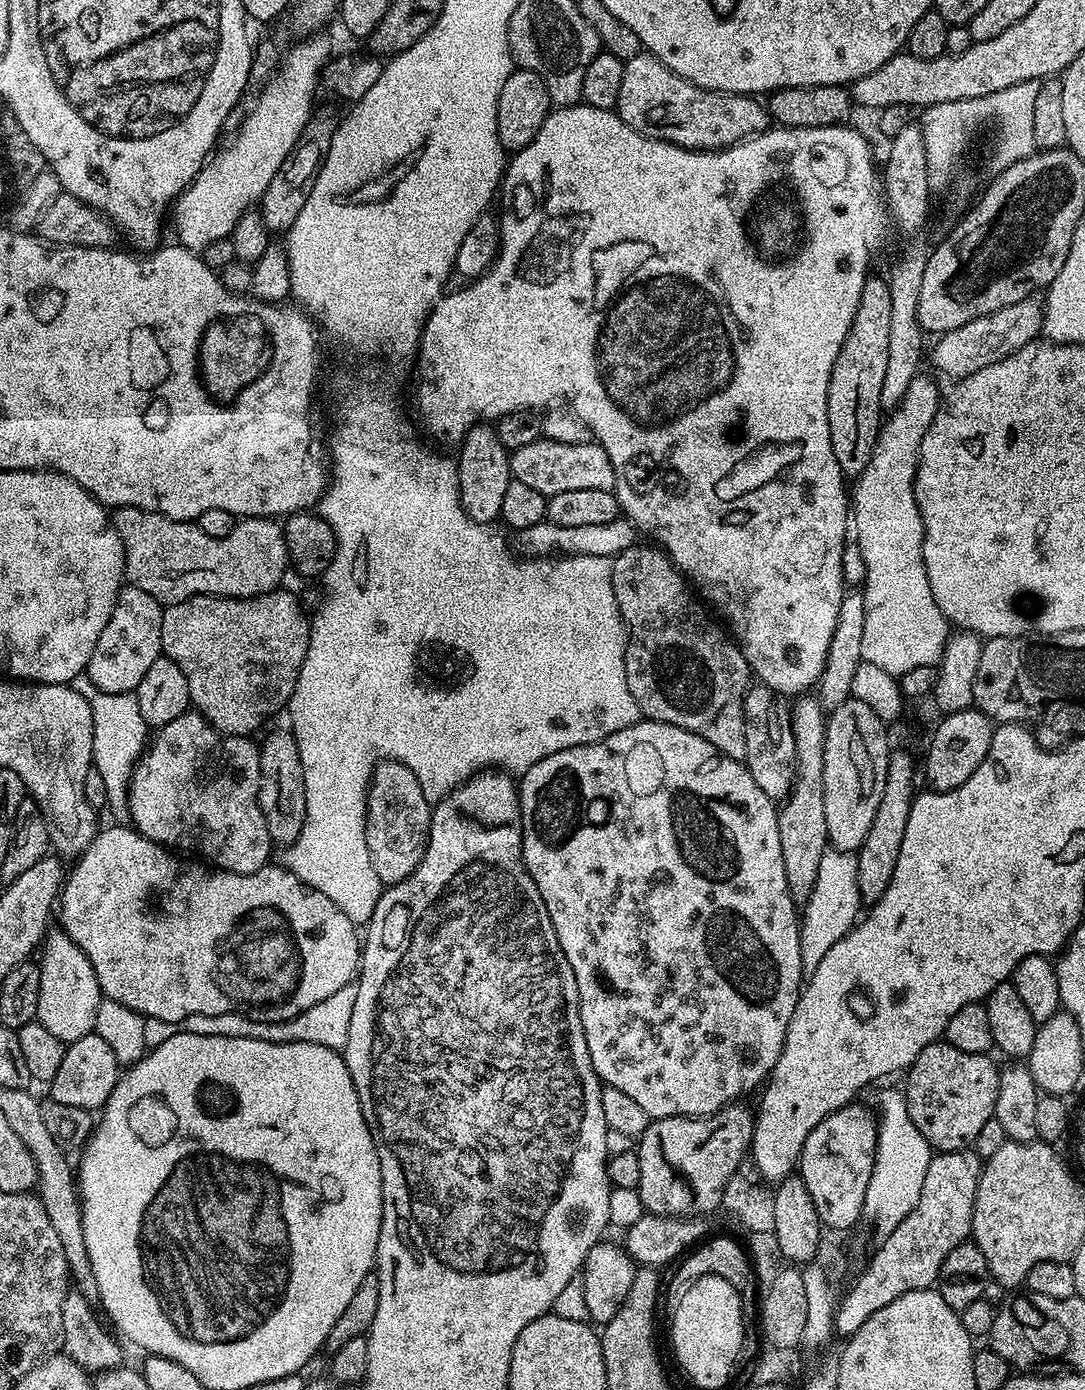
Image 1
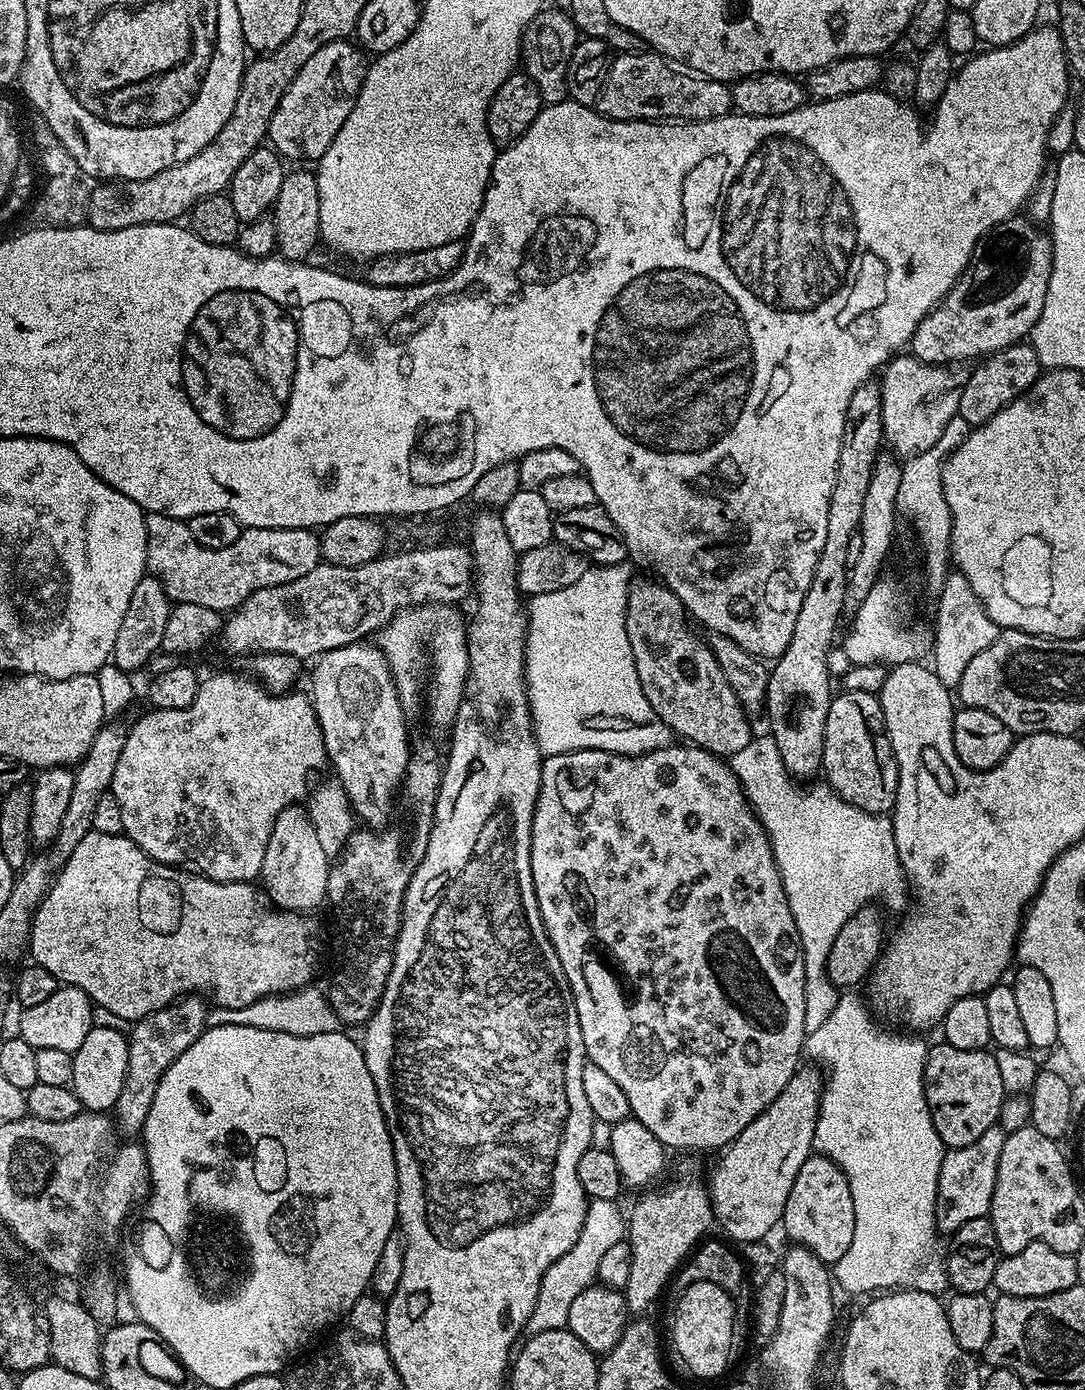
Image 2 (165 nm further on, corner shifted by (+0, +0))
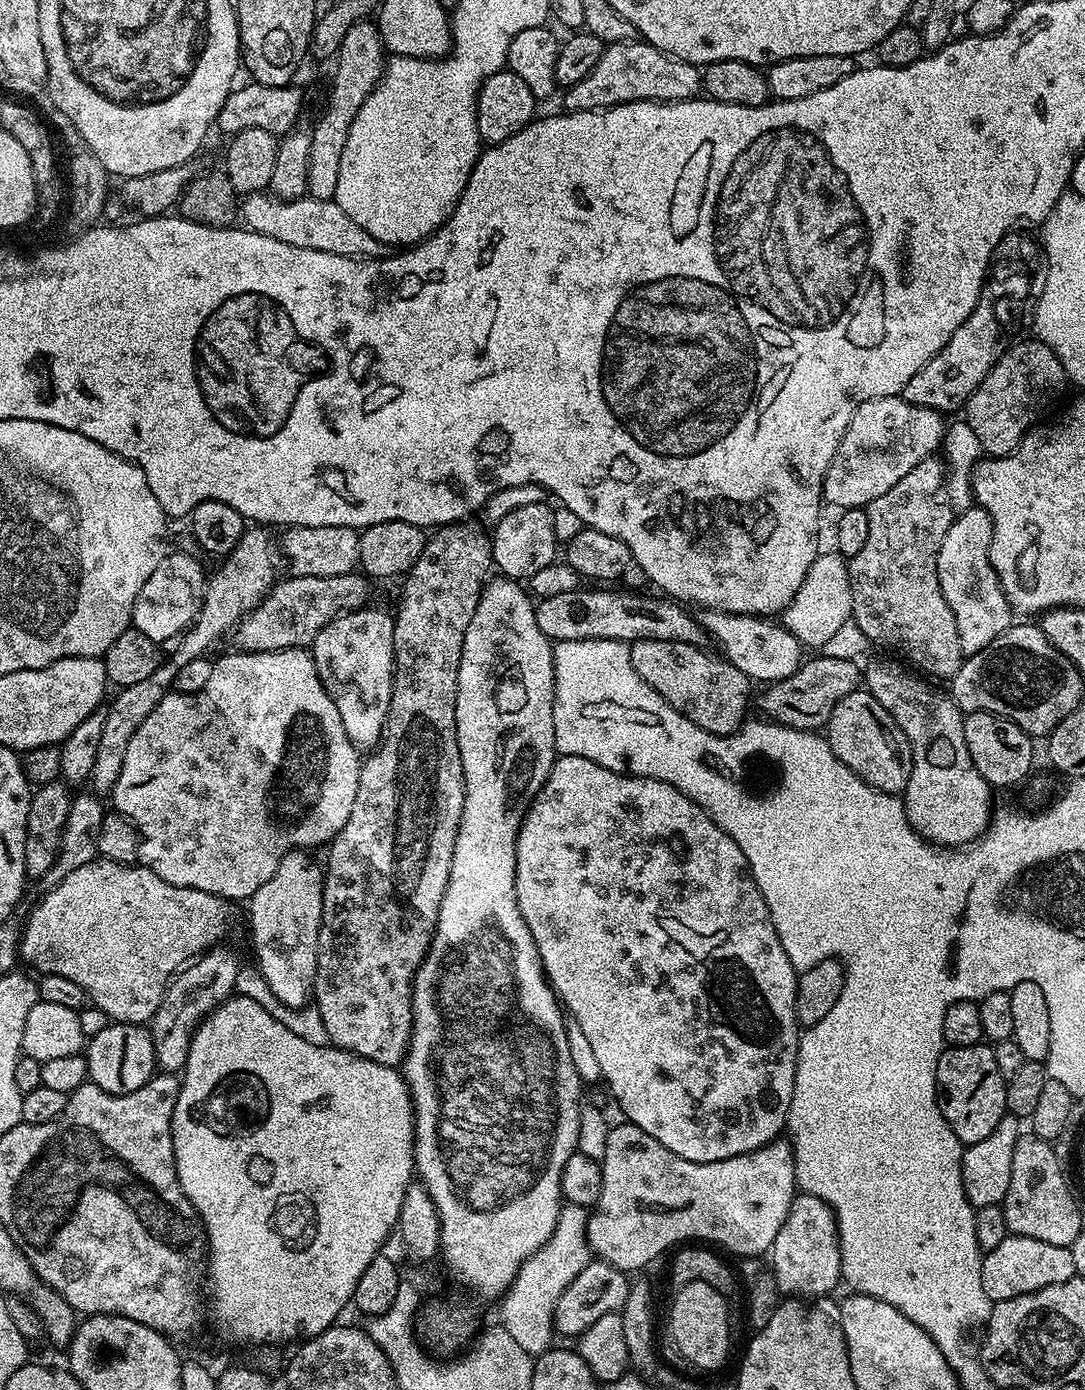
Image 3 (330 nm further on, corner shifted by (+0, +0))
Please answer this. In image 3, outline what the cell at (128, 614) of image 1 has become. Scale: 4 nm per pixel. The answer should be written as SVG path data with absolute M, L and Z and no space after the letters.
M165 555L164 561L146 578L146 586L138 594L132 611L131 627L138 629L146 638L165 642L171 636L179 637L191 625L200 611L200 602L204 599L206 572L192 556Z

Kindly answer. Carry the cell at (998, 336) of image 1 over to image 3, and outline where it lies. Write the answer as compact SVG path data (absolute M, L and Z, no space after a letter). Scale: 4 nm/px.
M903 395L883 396L862 402L858 410L854 410L854 418L850 418L850 426L846 426L846 434L842 434L842 442L838 442L838 450L824 475L823 503L833 504L836 510L843 510L864 508L874 502L874 498L882 498L890 486L906 478L906 474L910 474L918 462L933 455L941 447L945 431L946 420L941 413L906 402Z

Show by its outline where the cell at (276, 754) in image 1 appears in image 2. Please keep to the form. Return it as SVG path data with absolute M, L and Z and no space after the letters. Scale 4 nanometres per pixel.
M307 807L282 810L282 814L274 818L274 830L270 842L266 842L266 858L262 858L259 875L259 879L264 880L262 888L268 899L275 907L289 912L304 912L323 905L328 895L329 867L330 858L326 850L322 850L322 842L318 842L318 830L314 830Z

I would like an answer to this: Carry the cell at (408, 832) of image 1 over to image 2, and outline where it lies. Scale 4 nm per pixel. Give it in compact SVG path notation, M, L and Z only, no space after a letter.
M357 642L323 652L312 668L312 709L322 730L324 749L330 761L330 768L336 771L335 779L343 788L352 811L365 820L367 827L380 830L389 823L388 815L394 812L394 801L398 789L404 783L408 769L410 743L408 744L408 724L404 721L404 708L399 688L392 675L388 659L372 642Z

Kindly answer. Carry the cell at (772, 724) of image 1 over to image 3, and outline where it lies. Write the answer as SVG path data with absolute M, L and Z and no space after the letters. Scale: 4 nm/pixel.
M584 586L579 590L568 593L554 594L546 597L535 605L538 630L547 636L549 641L562 640L622 640L631 642L634 640L661 640L662 642L682 642L683 644L703 645L706 633L695 615L691 616L675 601L654 596L630 596L626 592L603 592L600 586Z

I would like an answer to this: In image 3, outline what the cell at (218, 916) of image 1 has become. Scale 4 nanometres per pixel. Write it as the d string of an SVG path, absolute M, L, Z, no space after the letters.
M103 858L86 862L86 866L78 866L78 870L74 870L70 874L66 874L66 878L62 878L62 882L58 887L45 891L43 895L44 901L29 914L28 925L25 923L22 928L18 952L22 957L23 963L25 960L30 967L37 968L37 973L58 974L62 978L70 978L70 982L78 982L78 986L82 986L85 997L95 1007L101 1008L107 1014L109 1021L121 1024L147 1025L151 1021L153 1014L158 1010L158 1006L164 997L164 992L177 973L193 958L207 952L210 948L217 947L223 941L220 939L227 934L228 919L232 916L231 910L228 909L231 908L229 901L220 896L215 896L202 890L194 890L193 888L174 886L170 882L162 882L162 878L158 878L158 874L154 874L149 868L143 866L119 864L113 860Z

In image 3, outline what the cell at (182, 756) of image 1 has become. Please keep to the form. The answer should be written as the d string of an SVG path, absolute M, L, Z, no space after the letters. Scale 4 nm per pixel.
M287 648L281 652L232 650L229 656L213 663L210 679L202 690L194 694L169 691L162 702L150 710L146 722L134 730L134 738L130 738L130 747L126 749L126 759L122 761L122 774L118 774L118 782L110 793L111 807L120 815L127 816L136 827L140 835L139 863L158 874L162 882L209 892L229 902L247 901L258 886L266 886L266 882L270 882L274 870L278 870L278 862L282 862L287 852L313 850L319 844L327 845L340 833L342 826L346 826L346 818L350 818L350 810L354 810L354 794L358 794L361 763L361 753L350 742L342 726L342 718L338 718L338 710L322 686L311 655L305 649Z

